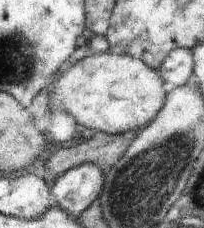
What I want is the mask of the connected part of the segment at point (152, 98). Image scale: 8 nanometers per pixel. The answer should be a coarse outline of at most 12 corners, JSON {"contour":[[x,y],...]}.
{"contour":[[128,54],[67,67],[49,110],[79,127],[145,128],[165,99],[155,69]]}

